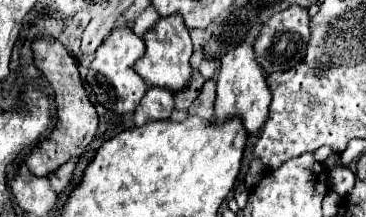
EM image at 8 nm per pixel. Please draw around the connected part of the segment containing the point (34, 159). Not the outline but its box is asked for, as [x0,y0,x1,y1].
[24,35,98,177]

